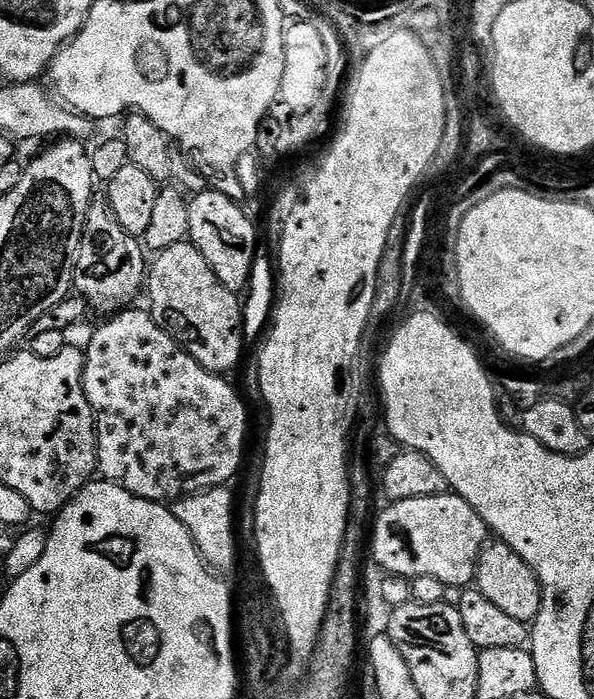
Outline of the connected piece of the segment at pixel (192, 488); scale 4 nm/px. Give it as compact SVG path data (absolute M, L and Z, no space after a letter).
M136 306L121 310L108 320L92 336L88 348L84 353L84 389L86 398L92 407L92 413L96 415L96 462L98 472L105 480L130 490L138 498L146 498L157 502L175 502L193 492L206 492L210 488L223 488L240 472L244 464L244 443L248 440L248 408L244 405L242 397L236 393L232 384L227 384L223 375L206 370L179 344L173 336L166 334L154 322L151 311L139 312Z

